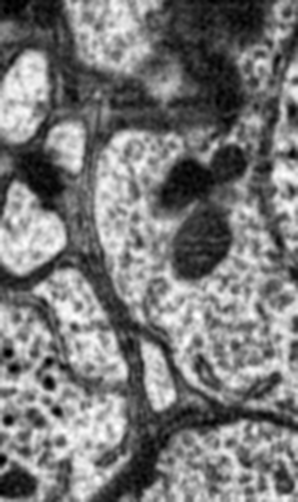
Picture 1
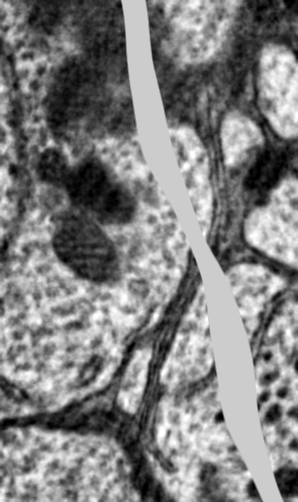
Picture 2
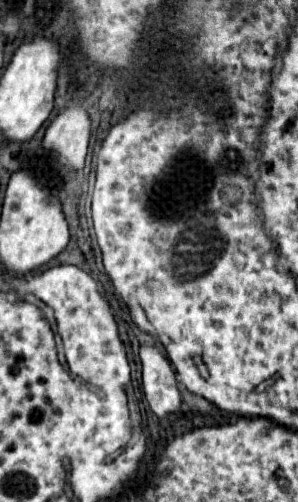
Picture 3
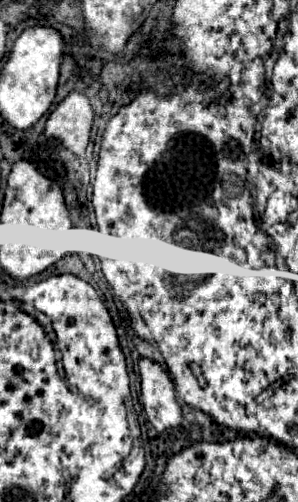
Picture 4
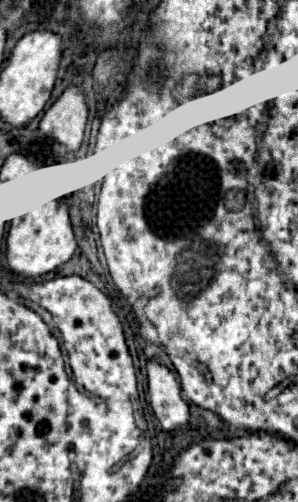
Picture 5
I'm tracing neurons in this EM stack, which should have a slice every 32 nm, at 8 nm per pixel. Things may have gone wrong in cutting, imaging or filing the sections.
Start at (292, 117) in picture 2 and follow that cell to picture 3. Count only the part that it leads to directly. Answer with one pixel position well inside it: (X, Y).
(25, 99)

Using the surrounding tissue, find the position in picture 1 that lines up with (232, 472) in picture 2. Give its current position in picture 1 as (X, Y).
(48, 468)

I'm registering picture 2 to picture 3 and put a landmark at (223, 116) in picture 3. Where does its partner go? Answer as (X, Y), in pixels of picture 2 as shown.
(60, 120)

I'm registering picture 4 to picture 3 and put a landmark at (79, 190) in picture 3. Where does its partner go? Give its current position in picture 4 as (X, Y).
(80, 179)

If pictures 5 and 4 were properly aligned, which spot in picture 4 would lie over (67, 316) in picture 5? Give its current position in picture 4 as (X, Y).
(60, 315)

